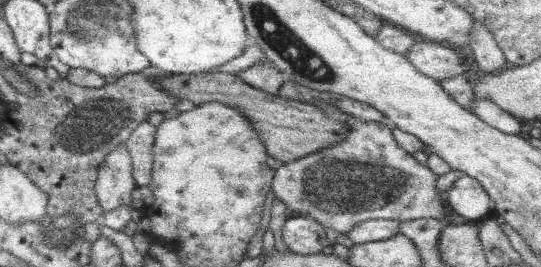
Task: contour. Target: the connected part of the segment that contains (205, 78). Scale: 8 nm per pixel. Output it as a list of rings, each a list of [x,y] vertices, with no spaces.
[[[212,70],[208,73],[162,75],[155,77],[155,81],[167,93],[179,99],[192,100],[196,105],[216,101],[234,107],[251,122],[263,140],[267,155],[279,163],[302,159],[331,144],[336,144],[339,140],[343,140],[349,130],[346,123],[329,117],[316,105],[259,91],[246,84],[237,74]]]

